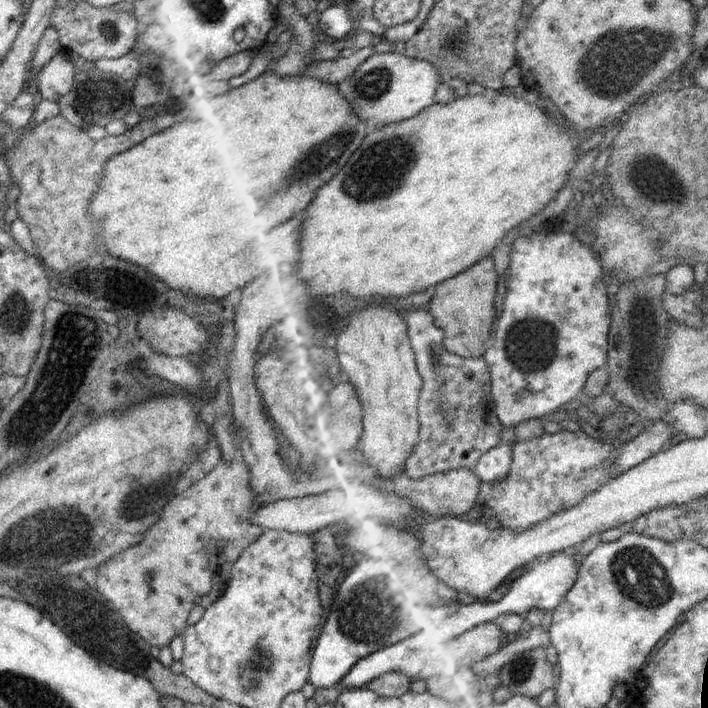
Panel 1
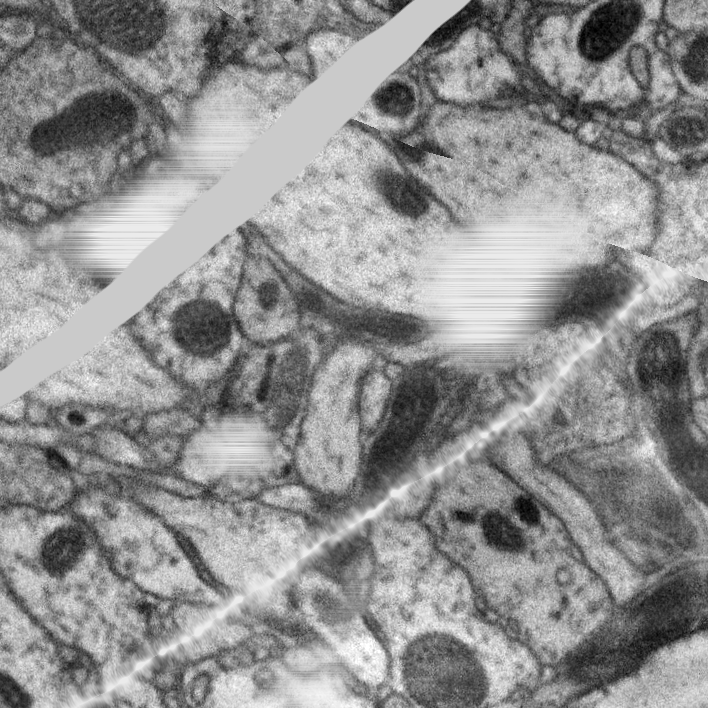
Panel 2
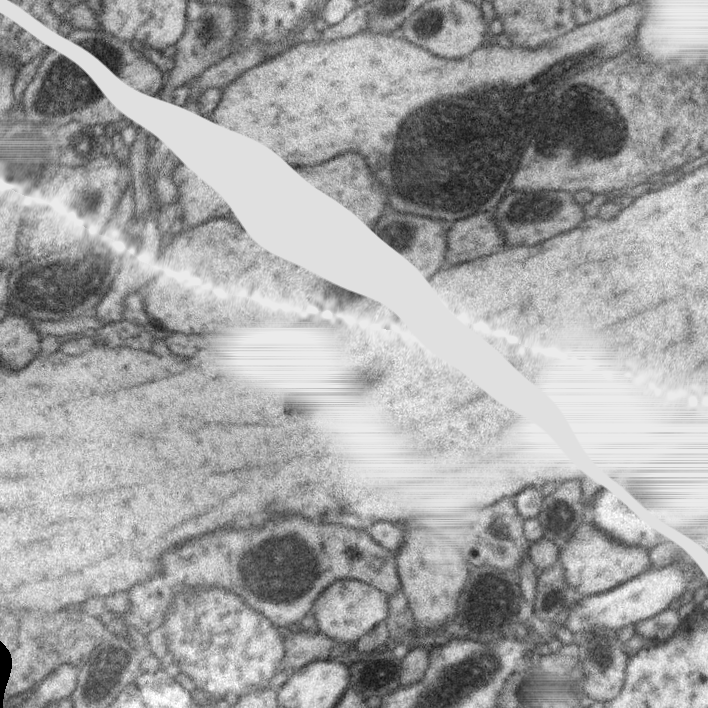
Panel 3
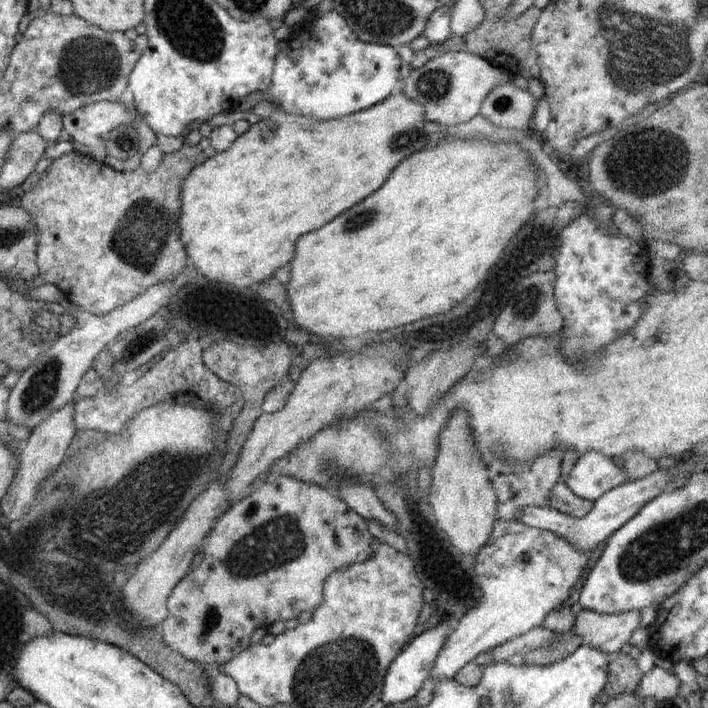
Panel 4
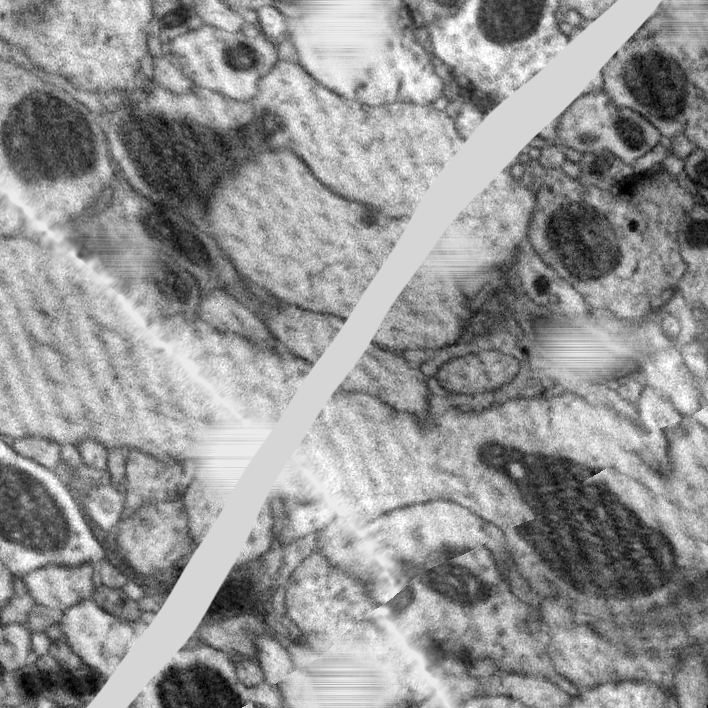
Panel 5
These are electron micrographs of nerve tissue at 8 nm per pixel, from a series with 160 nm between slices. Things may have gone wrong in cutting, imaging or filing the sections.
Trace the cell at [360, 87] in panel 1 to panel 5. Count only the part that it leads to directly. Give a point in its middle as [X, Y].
[225, 62]

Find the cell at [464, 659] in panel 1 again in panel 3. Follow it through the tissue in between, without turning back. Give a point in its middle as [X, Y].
[594, 564]

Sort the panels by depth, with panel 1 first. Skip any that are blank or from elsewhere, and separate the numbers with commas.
1, 2, 4, 5, 3

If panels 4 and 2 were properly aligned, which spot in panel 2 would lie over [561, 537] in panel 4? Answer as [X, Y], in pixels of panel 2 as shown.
[227, 519]

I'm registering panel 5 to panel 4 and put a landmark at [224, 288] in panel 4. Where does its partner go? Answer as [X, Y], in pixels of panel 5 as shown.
[500, 297]

